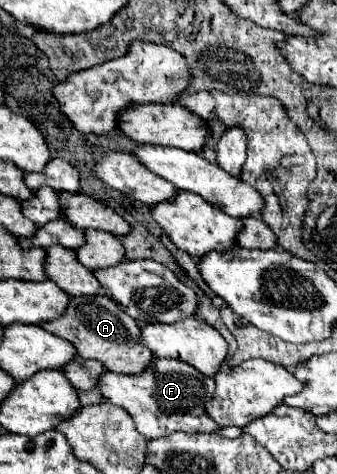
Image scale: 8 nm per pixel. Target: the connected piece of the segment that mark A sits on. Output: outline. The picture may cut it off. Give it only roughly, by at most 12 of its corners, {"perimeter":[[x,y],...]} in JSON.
{"perimeter":[[105,295],[73,297],[41,327],[83,359],[137,375],[153,359]]}

